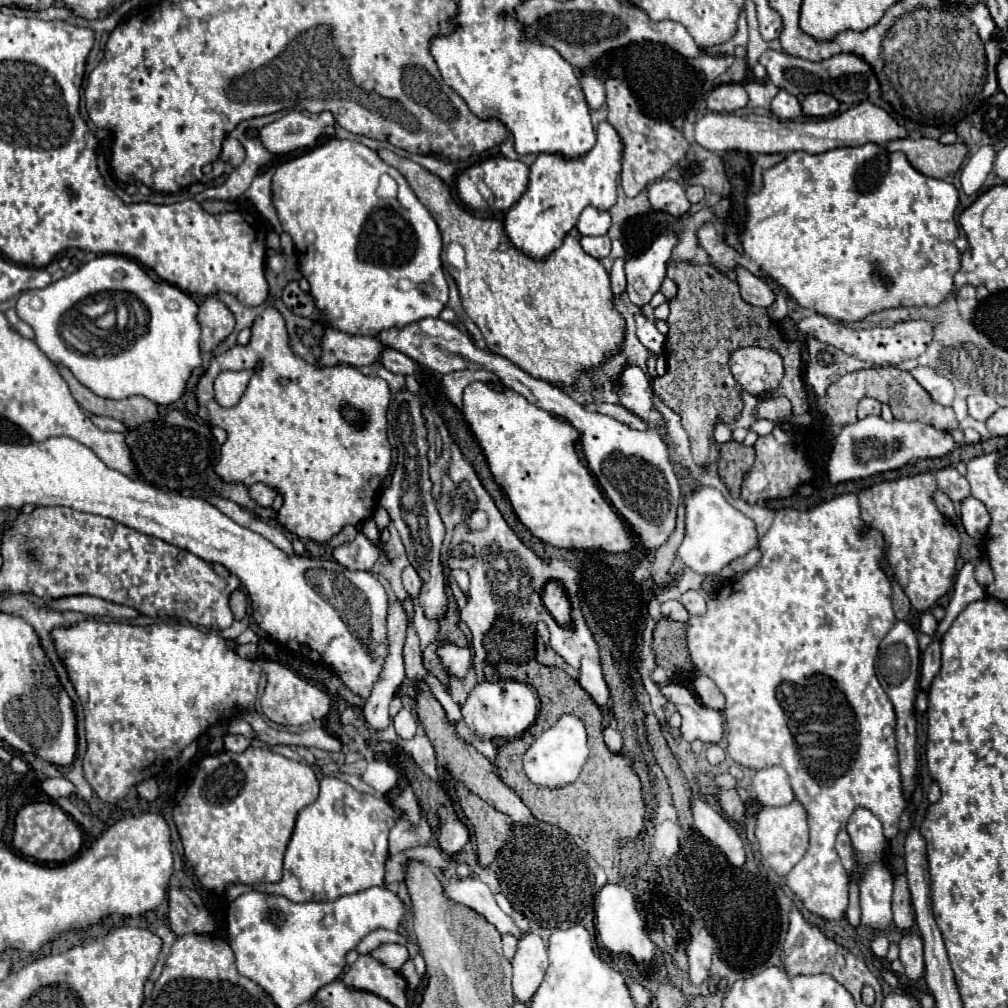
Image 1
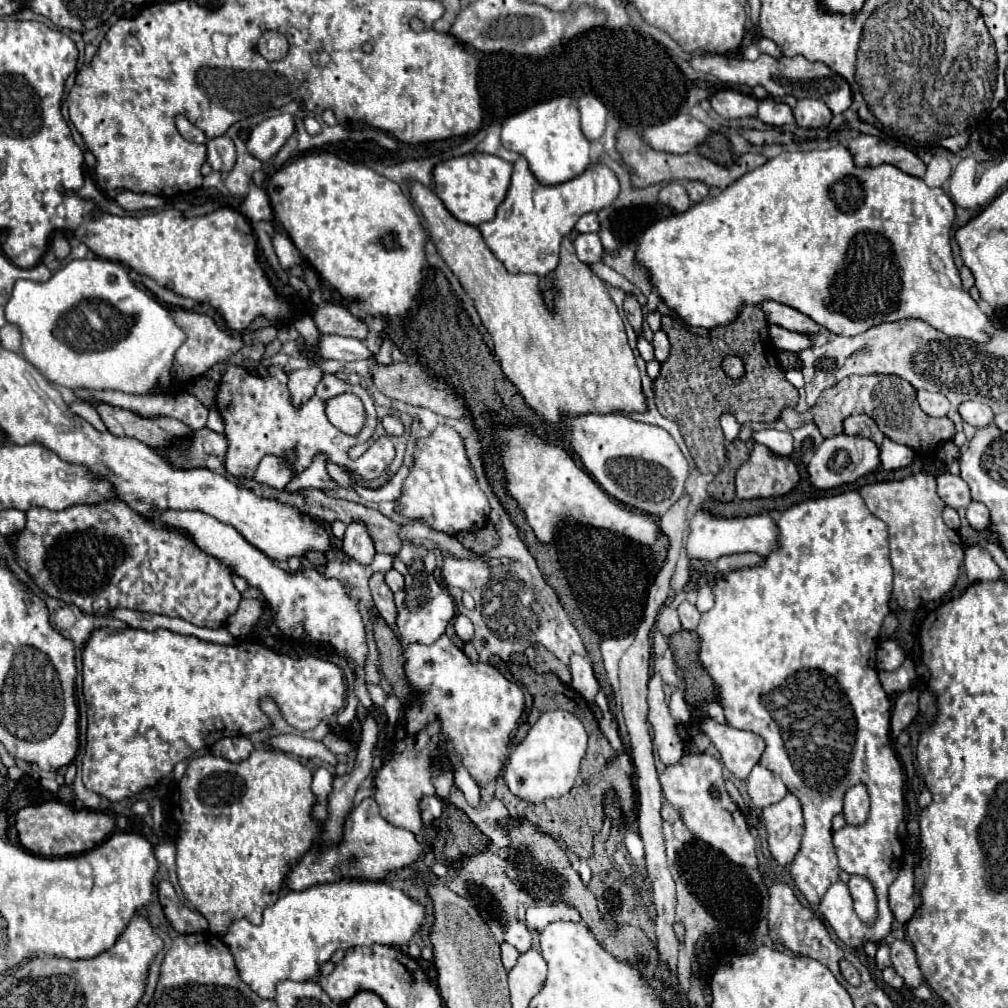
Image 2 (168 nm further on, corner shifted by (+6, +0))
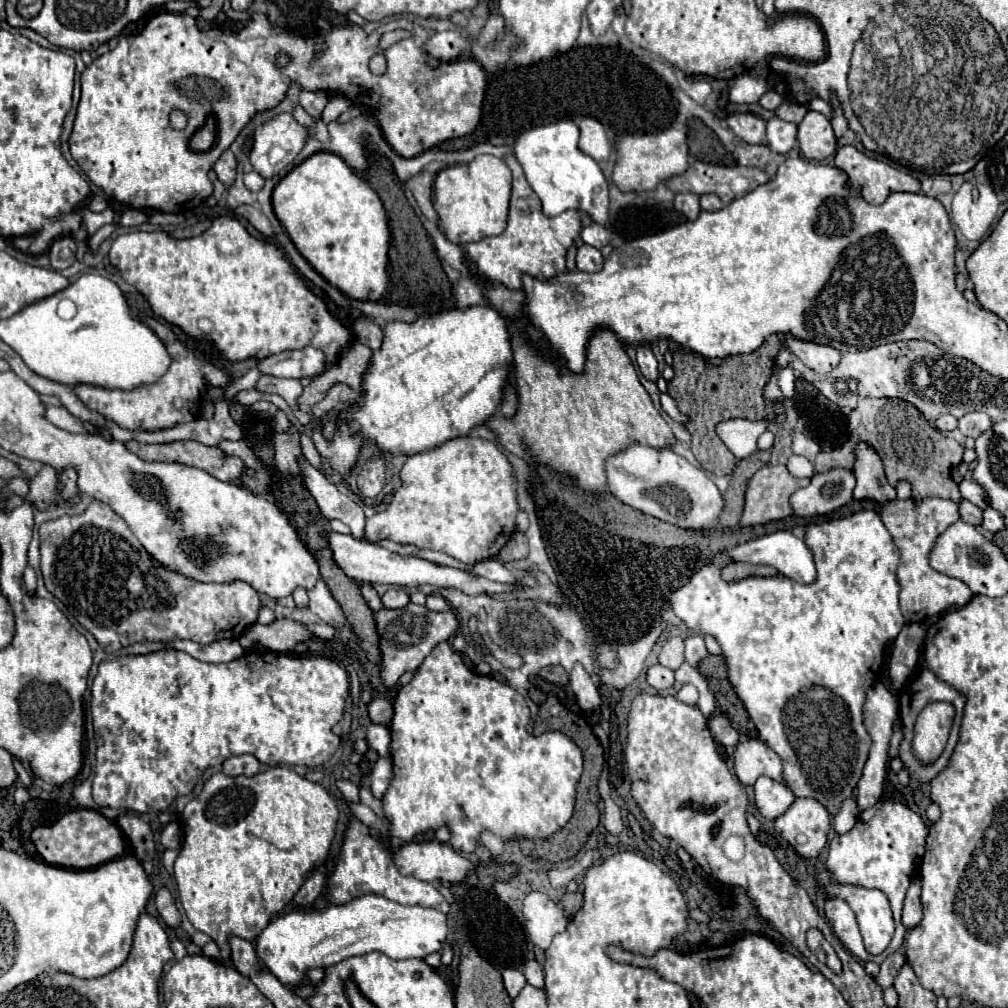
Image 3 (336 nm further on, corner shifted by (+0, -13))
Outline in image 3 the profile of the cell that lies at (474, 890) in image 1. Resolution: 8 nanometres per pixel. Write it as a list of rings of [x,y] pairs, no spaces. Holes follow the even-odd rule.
[[[527,959],[523,963],[523,975],[527,979],[527,983],[535,985],[535,987],[543,987],[543,979],[545,979],[545,973],[543,973],[543,967],[535,961],[535,959]]]

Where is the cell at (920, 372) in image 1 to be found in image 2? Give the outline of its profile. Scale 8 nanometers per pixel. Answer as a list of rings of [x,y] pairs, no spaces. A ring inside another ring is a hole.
[[[919,390],[919,392],[917,392],[917,398],[919,398],[921,410],[923,410],[925,414],[935,416],[935,418],[947,416],[947,410],[949,410],[949,400],[947,400],[943,394],[937,394],[937,392],[927,392],[927,390]]]

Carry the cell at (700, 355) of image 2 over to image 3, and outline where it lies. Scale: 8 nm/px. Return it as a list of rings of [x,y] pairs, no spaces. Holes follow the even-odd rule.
[[[771,335],[757,351],[751,355],[741,355],[741,359],[735,355],[729,355],[723,359],[721,365],[711,365],[701,355],[693,351],[679,349],[673,353],[673,369],[675,377],[667,383],[667,393],[677,401],[679,411],[687,417],[683,427],[691,435],[691,451],[695,459],[701,463],[705,471],[731,475],[737,459],[731,455],[727,447],[719,447],[719,437],[715,433],[715,425],[725,419],[749,419],[749,421],[769,421],[769,423],[783,423],[785,411],[779,401],[767,401],[765,399],[765,385],[773,373],[775,355],[781,349],[779,335]]]

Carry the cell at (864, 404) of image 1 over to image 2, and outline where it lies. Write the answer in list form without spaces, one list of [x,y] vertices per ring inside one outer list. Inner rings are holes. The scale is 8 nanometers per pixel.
[[[853,414],[845,420],[845,434],[851,434],[851,436],[861,436],[861,438],[869,438],[877,444],[877,448],[881,450],[881,444],[883,444],[883,434],[881,430],[877,428],[877,424],[867,416],[867,414]]]

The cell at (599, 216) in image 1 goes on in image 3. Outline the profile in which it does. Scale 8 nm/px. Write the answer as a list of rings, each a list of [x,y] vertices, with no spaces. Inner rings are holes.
[[[589,225],[589,227],[585,227],[583,231],[581,231],[581,239],[587,243],[587,245],[591,245],[591,247],[597,247],[597,249],[601,249],[601,247],[605,247],[605,245],[609,245],[609,241],[611,241],[611,233],[603,227],[603,225]]]

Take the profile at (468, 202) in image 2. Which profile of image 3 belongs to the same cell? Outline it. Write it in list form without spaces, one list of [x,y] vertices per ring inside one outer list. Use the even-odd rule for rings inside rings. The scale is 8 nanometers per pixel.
[[[479,155],[469,165],[447,167],[437,173],[433,193],[439,225],[451,243],[467,245],[485,237],[501,235],[505,231],[511,195],[511,171],[501,159],[493,155]]]

